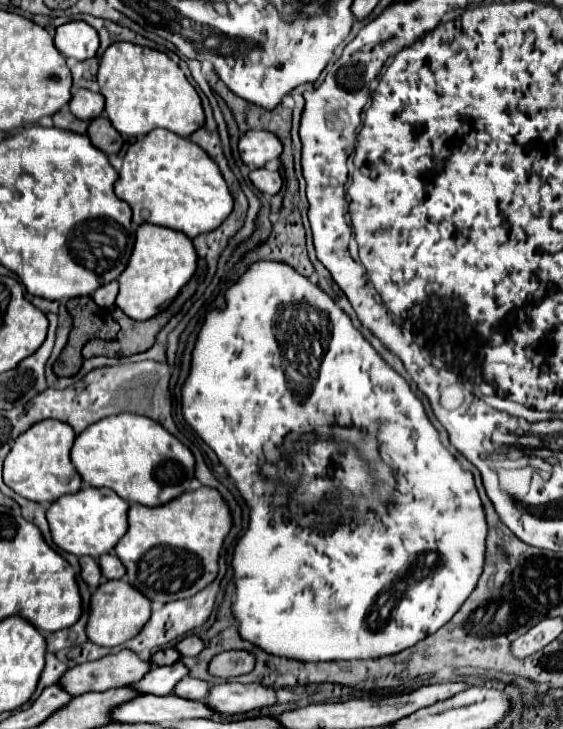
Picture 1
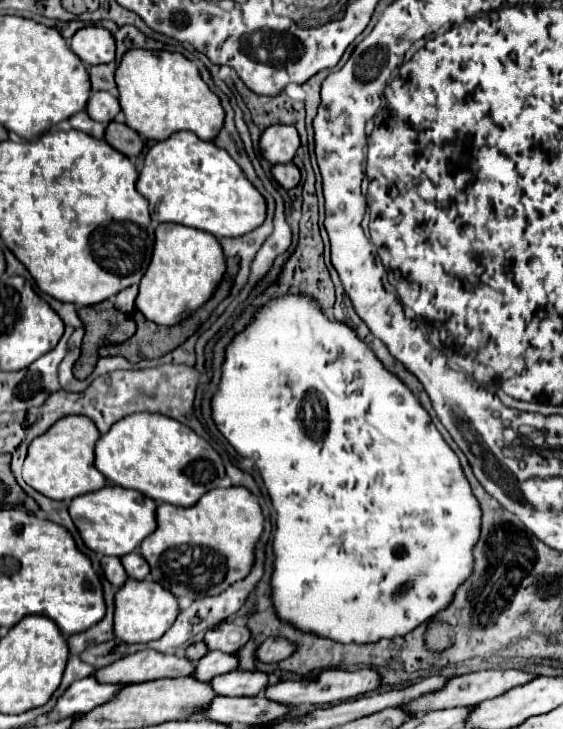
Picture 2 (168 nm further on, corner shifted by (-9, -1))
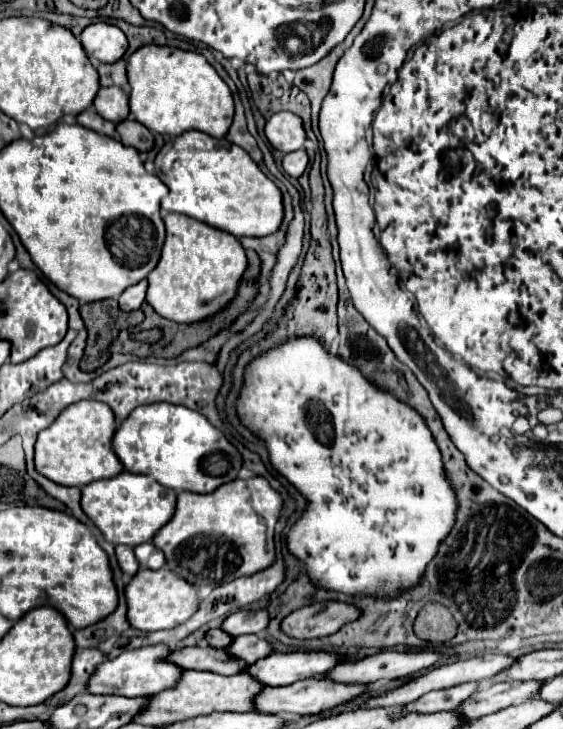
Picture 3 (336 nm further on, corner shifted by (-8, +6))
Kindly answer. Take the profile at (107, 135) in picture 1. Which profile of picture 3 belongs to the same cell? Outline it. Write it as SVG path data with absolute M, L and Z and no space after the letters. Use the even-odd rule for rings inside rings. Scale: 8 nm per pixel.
M124 119L116 125L116 133L120 135L120 141L128 147L134 147L138 151L150 151L154 145L154 137L150 131L146 131L144 125L140 125L134 119ZM148 143L148 147L146 147Z

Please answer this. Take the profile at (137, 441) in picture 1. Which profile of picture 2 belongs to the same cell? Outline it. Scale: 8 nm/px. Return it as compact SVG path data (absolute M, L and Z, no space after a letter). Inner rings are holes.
M139 412L125 416L103 434L95 446L95 464L107 480L143 492L155 502L193 506L205 492L225 484L227 474L221 456L189 426L163 416Z

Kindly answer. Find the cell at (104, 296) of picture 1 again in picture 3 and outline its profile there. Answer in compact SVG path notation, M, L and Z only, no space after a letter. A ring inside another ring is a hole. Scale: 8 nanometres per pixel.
M142 279L136 285L130 285L122 295L120 295L120 309L122 311L134 311L140 309L140 305L144 303L146 297L146 279Z

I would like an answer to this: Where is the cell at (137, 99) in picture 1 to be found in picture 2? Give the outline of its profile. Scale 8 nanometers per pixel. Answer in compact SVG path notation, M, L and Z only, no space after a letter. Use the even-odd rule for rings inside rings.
M129 50L115 72L115 82L125 122L149 140L167 140L181 130L195 132L201 140L213 140L223 128L225 110L219 96L201 78L199 68L183 54Z

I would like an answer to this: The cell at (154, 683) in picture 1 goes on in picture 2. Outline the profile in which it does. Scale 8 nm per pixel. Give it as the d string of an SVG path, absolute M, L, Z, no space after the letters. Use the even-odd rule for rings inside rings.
M209 652L197 662L197 680L213 680L213 676L227 674L231 670L239 668L239 656L227 654L227 652Z

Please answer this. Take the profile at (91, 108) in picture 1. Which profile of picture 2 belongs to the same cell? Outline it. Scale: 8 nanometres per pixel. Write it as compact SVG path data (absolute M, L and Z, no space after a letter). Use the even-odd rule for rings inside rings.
M93 92L93 96L87 102L87 112L93 120L101 122L101 124L109 124L117 118L117 114L121 112L119 100L109 94L109 92Z

